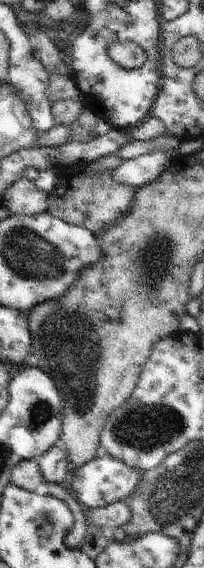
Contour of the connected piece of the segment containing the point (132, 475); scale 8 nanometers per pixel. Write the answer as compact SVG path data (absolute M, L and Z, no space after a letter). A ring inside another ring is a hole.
M99 455L94 459L90 459L88 463L84 463L82 467L72 470L74 476L72 478L72 489L74 495L80 503L86 507L86 510L106 507L116 501L129 502L134 489L140 483L141 471L128 467L127 463L122 463L118 459L112 459L106 455Z

